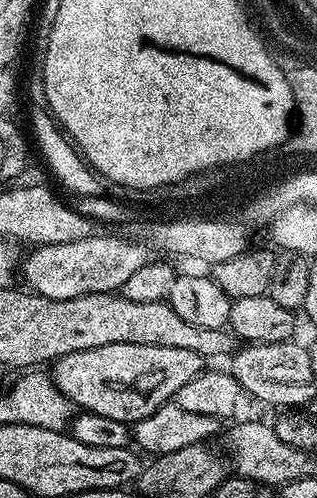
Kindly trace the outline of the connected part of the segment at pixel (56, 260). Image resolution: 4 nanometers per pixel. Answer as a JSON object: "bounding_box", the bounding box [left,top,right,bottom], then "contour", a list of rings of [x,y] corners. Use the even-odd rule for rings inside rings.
{"bounding_box":[22,234,150,300],"contour":[[[93,234],[85,240],[78,242],[66,242],[65,244],[41,244],[33,247],[28,257],[22,260],[22,276],[29,289],[37,296],[45,296],[51,300],[69,300],[70,298],[82,298],[86,294],[113,294],[123,289],[124,283],[136,270],[142,270],[150,262],[149,249],[140,244],[131,244],[120,236],[99,236]]]}

